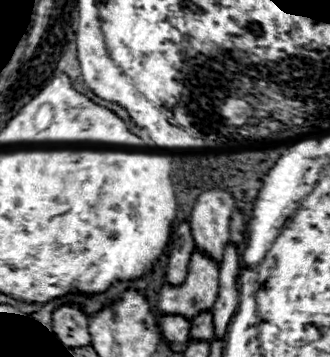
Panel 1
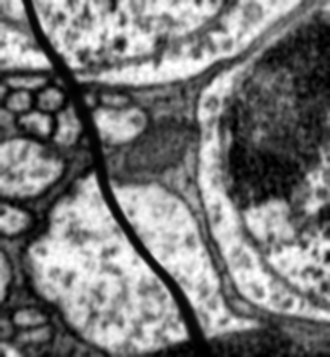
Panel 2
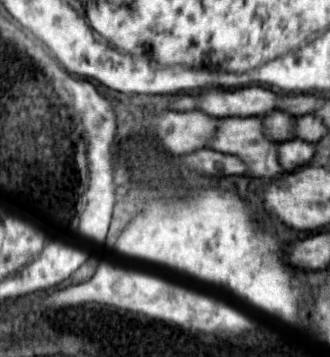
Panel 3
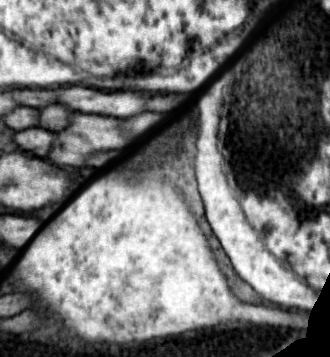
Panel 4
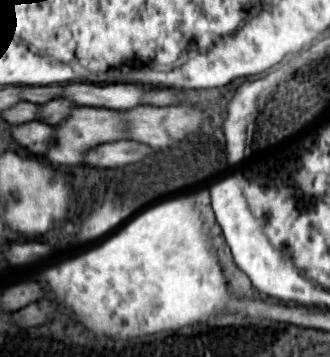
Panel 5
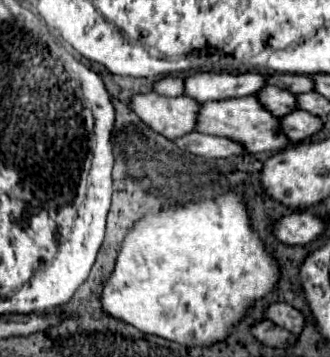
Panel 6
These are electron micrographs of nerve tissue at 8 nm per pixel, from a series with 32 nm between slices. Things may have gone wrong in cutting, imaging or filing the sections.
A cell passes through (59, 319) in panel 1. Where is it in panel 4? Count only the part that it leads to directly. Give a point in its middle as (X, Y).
(16, 231)

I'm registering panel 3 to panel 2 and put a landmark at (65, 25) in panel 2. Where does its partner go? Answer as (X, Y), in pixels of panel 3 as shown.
(250, 23)

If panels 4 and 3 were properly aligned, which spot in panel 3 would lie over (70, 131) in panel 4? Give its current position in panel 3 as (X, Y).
(257, 140)

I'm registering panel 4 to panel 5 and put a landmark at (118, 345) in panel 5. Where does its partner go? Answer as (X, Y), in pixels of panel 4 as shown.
(114, 348)

